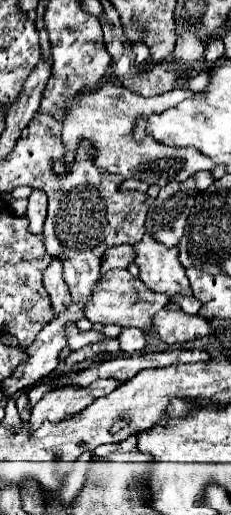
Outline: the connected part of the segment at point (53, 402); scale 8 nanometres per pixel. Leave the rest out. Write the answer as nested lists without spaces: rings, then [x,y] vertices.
[[[107,378],[107,380],[97,380],[87,388],[81,386],[59,386],[57,390],[49,390],[31,412],[31,428],[39,428],[45,420],[49,422],[59,422],[65,420],[83,408],[87,408],[95,398],[101,398],[109,392],[113,392],[117,386],[121,386],[117,380]]]

